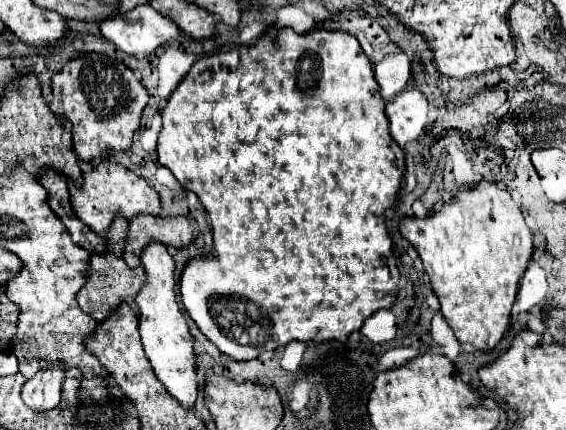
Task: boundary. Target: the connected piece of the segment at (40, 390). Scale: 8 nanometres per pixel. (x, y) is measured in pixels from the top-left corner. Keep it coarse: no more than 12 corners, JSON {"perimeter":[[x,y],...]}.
{"perimeter":[[50,366],[28,380],[22,400],[34,410],[60,402],[64,368]]}

